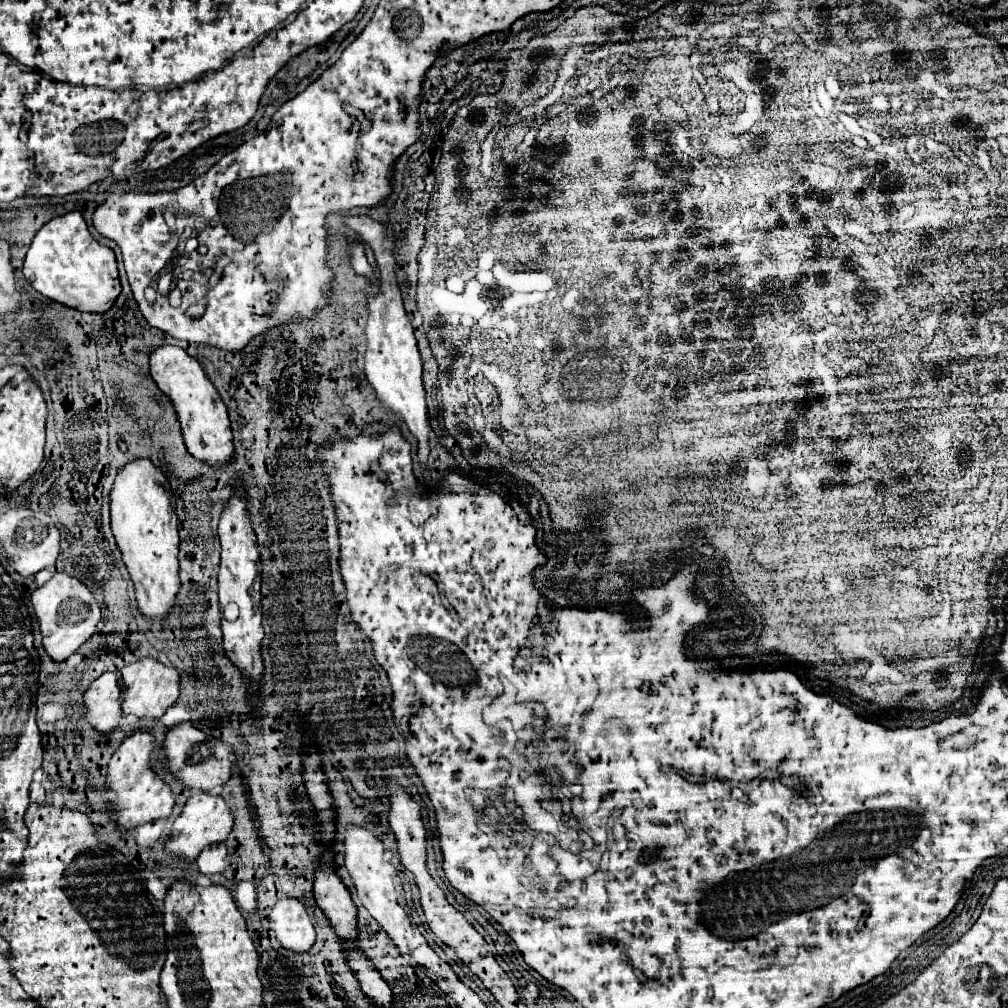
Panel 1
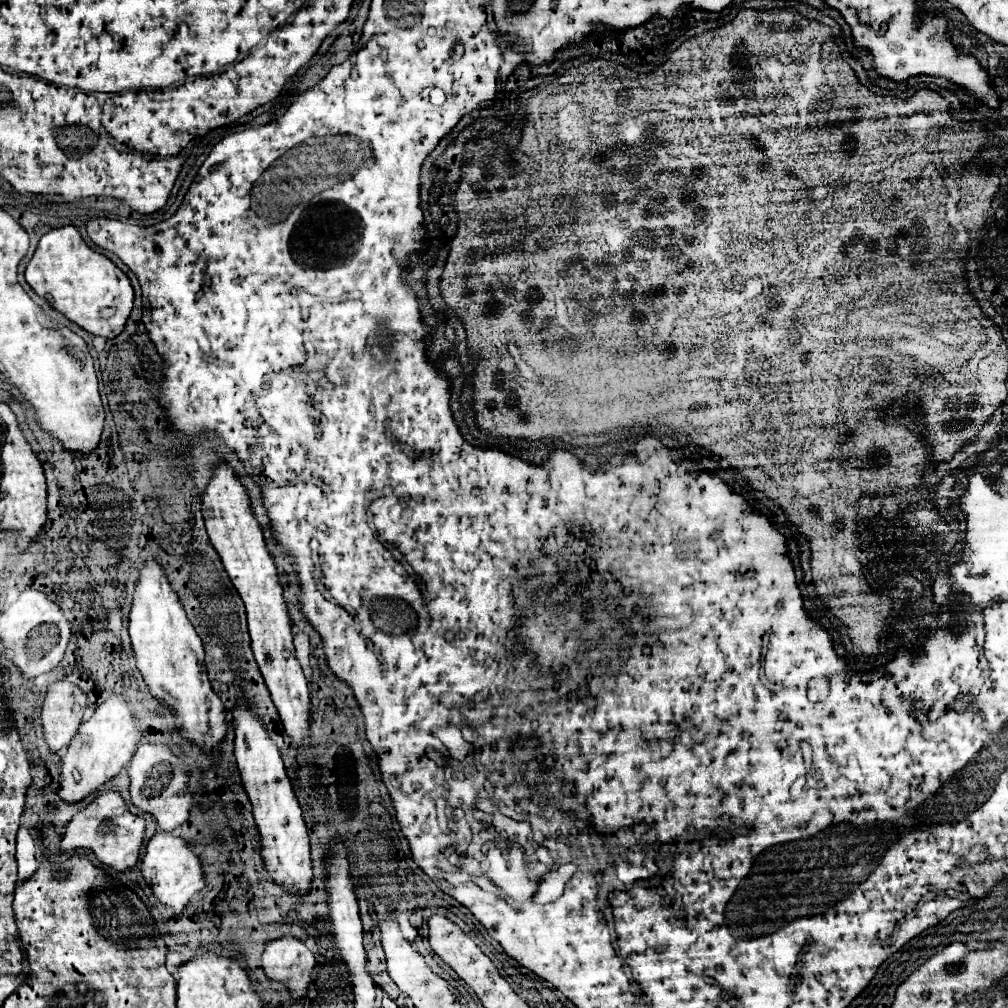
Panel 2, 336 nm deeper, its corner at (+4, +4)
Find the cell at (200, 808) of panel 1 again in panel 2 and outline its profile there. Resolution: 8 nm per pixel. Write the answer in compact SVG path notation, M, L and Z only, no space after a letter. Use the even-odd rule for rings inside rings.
M156 832L154 838L146 844L146 856L142 856L142 878L152 888L152 894L164 904L174 910L174 916L182 914L184 906L192 900L196 892L200 892L206 884L204 872L200 866L200 858L192 852L192 848L174 834Z

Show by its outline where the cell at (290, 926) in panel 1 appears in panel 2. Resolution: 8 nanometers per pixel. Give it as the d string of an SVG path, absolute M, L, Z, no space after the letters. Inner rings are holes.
M292 936L268 942L262 954L262 970L270 980L286 984L292 1000L306 996L314 964L314 954Z

